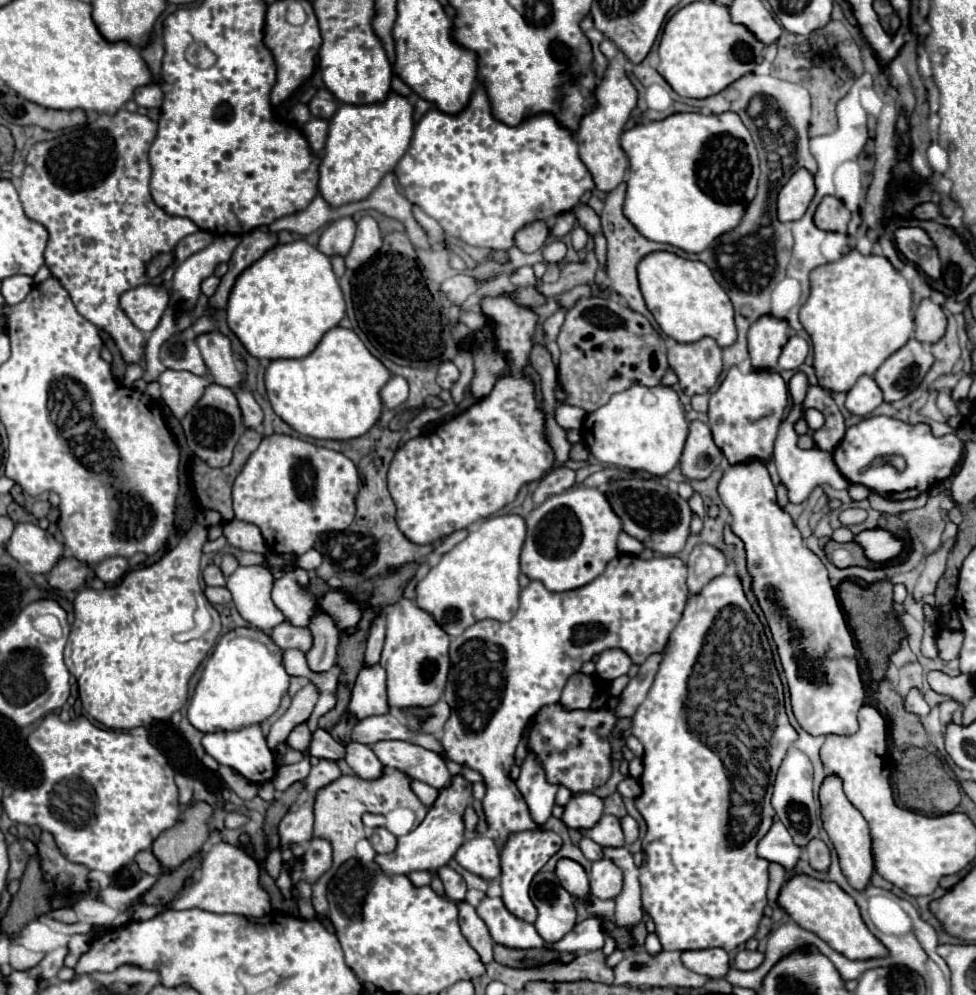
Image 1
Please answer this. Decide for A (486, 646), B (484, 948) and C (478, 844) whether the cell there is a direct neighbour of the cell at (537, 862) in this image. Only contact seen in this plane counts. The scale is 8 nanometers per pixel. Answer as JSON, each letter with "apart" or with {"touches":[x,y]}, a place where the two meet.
{"A":{"touches":[517,832]},"B":"apart","C":{"touches":[500,863]}}

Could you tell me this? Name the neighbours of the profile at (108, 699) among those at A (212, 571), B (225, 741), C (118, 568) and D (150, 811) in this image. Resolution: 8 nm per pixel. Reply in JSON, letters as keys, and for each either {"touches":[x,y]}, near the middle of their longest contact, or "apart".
{"A":{"touches":[200,577]},"B":"apart","C":{"touches":[120,579]},"D":{"touches":[95,722]}}

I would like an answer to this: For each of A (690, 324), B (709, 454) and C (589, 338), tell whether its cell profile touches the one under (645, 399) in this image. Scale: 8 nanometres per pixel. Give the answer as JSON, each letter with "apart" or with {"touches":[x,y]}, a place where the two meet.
{"A":"apart","B":{"touches":[684,441]},"C":{"touches":[624,390]}}

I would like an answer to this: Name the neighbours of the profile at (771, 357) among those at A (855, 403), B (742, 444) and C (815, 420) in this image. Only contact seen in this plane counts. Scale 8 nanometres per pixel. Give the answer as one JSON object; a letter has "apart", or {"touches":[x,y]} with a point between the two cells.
{"A":"apart","B":{"touches":[764,370]},"C":"apart"}

